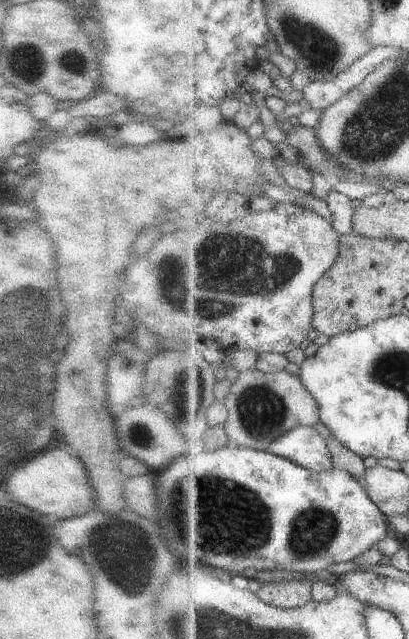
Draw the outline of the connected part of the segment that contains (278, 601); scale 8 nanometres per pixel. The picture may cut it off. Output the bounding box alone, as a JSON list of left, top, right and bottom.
[258,580,314,608]

